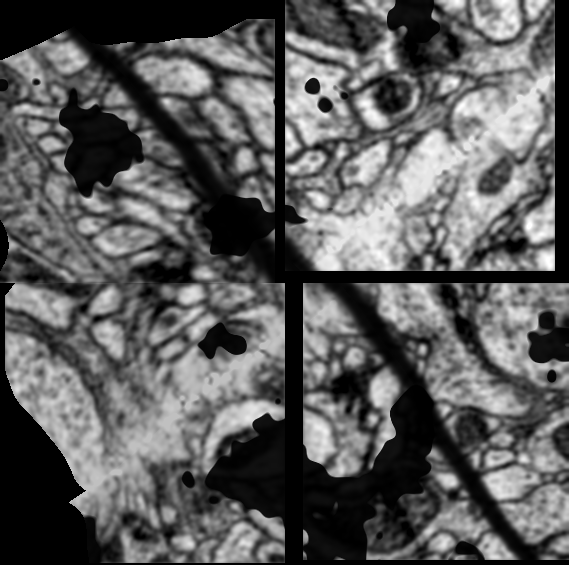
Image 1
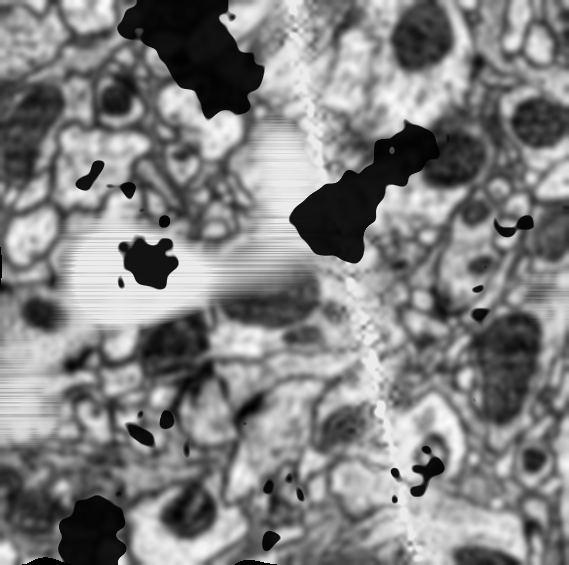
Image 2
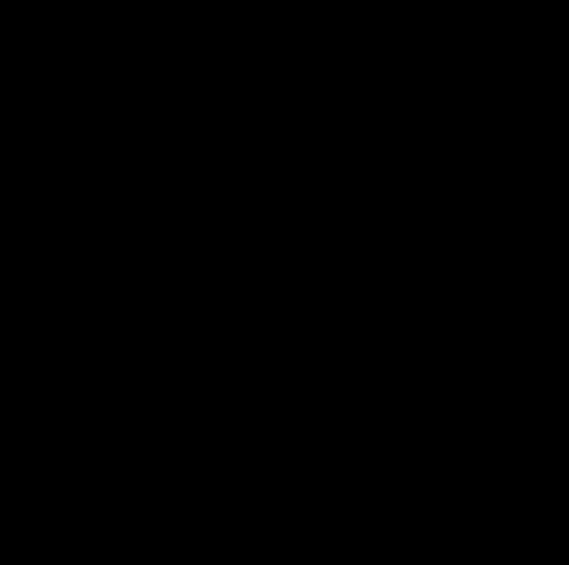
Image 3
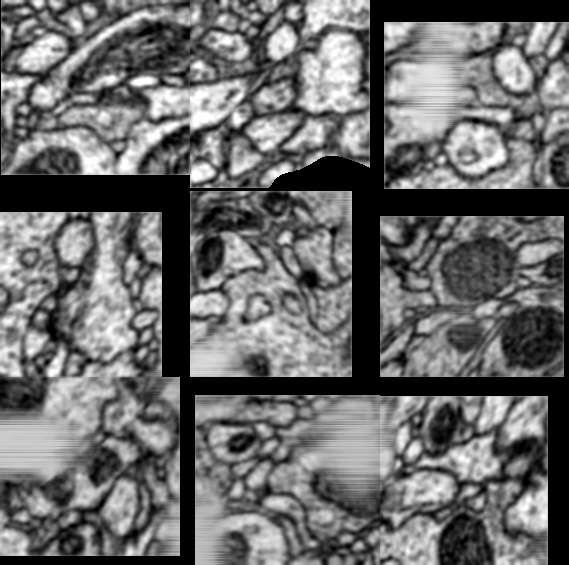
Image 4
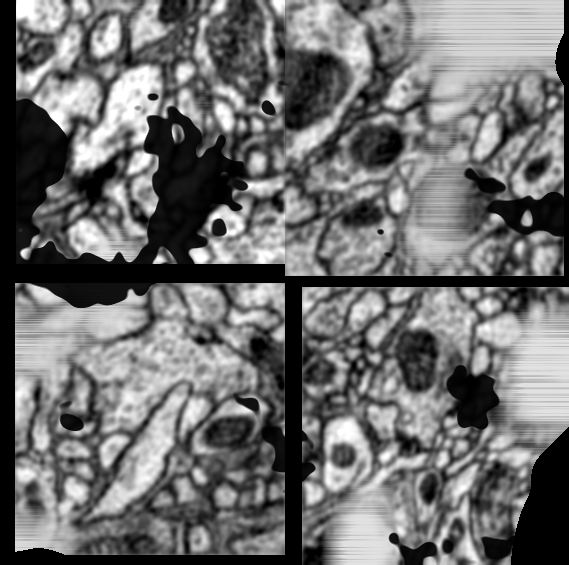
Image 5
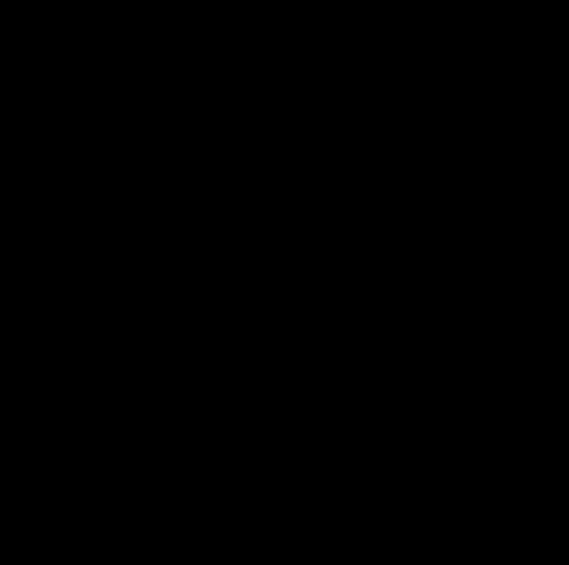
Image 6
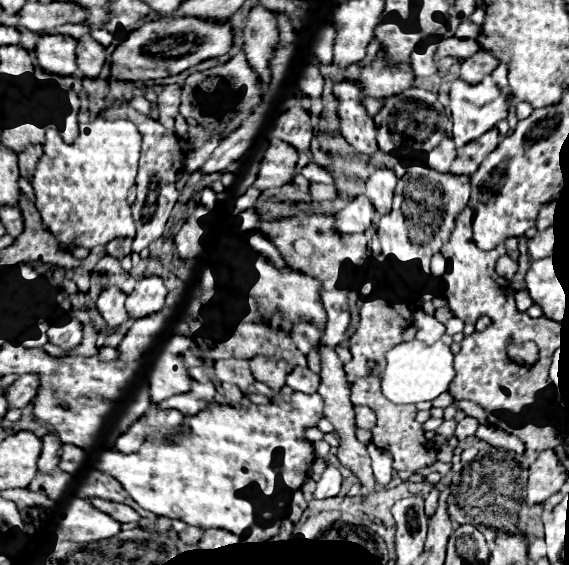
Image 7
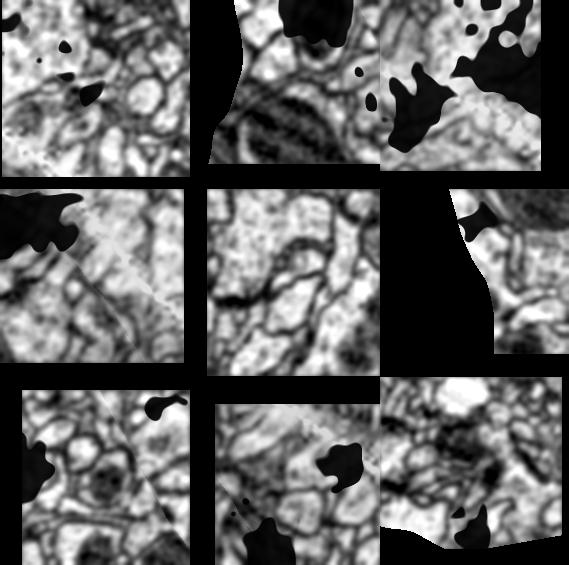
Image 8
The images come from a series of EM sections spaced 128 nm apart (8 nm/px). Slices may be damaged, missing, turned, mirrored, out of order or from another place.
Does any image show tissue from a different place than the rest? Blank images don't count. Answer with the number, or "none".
none

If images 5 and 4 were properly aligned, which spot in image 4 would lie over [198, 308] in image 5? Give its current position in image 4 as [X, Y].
[347, 334]

